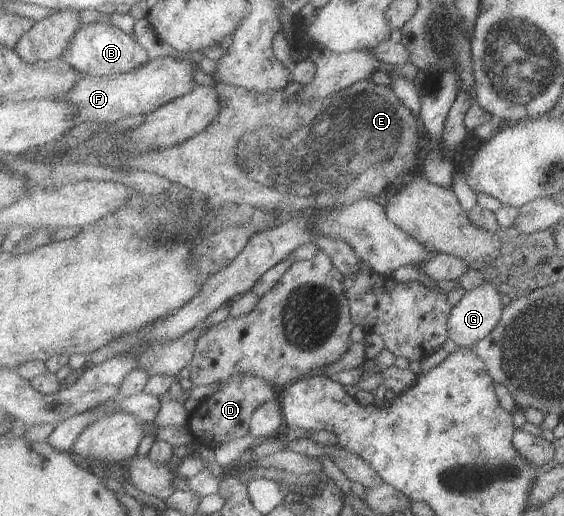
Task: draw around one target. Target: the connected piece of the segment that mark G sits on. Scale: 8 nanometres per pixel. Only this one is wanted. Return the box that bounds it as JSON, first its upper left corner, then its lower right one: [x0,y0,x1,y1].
[449,282,507,349]

